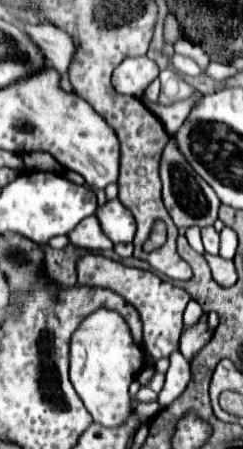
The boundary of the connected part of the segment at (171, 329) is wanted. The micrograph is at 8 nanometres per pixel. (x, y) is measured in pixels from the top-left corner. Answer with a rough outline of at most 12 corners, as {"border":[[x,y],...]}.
{"border":[[93,253],[77,287],[103,287],[139,311],[155,361],[179,345],[189,293]]}

